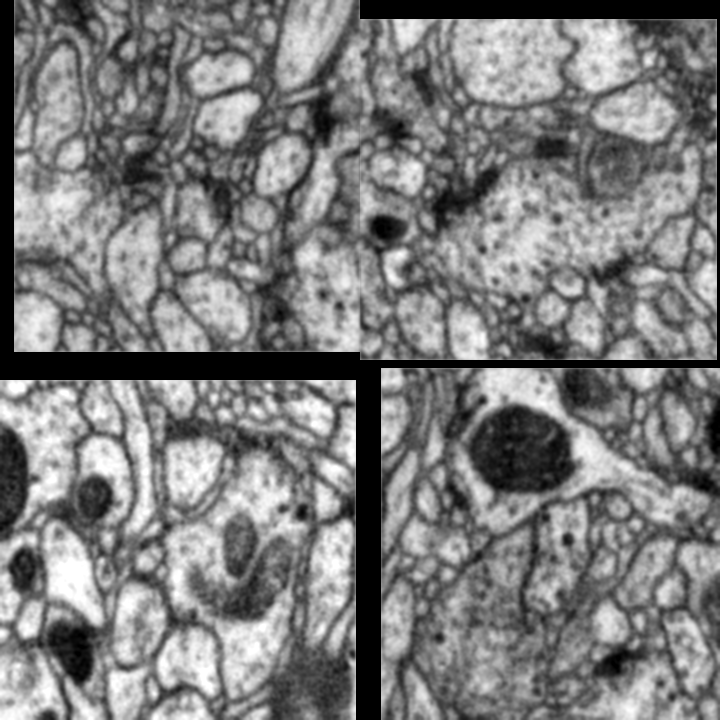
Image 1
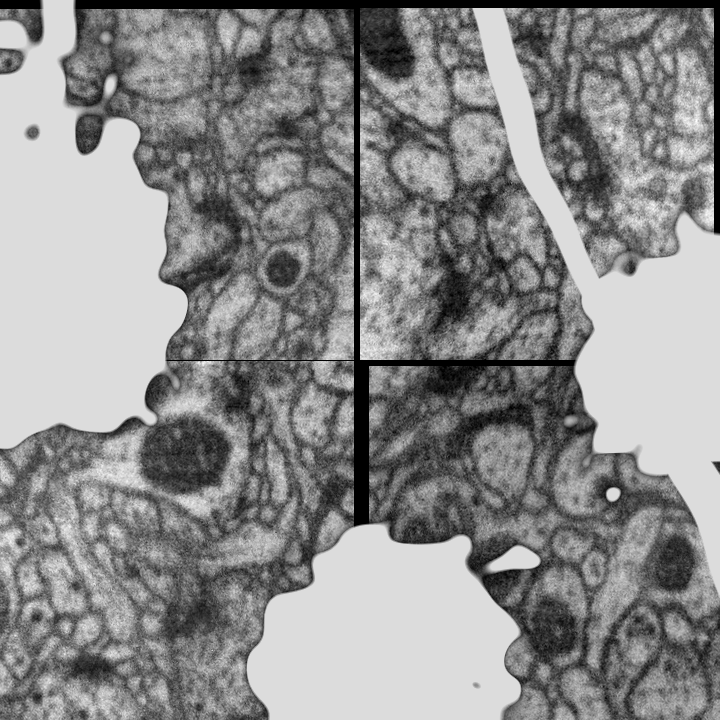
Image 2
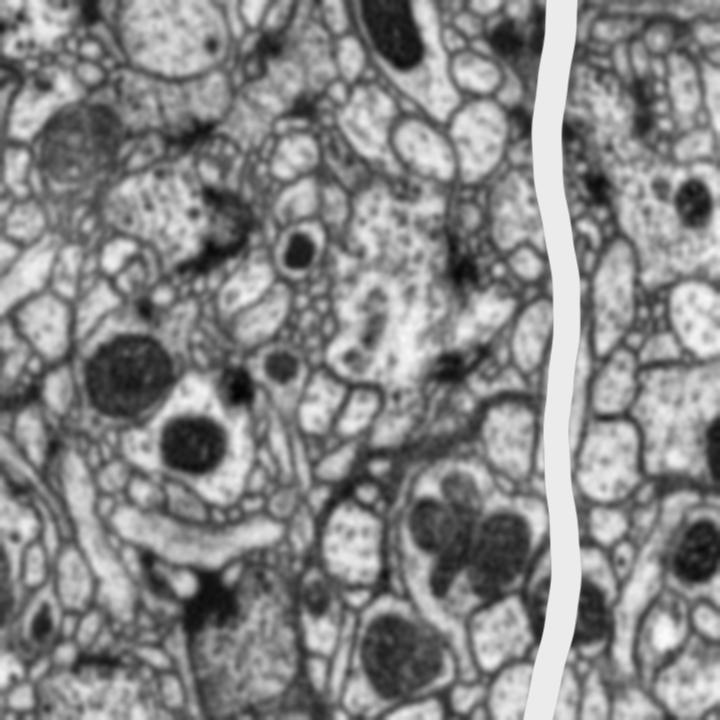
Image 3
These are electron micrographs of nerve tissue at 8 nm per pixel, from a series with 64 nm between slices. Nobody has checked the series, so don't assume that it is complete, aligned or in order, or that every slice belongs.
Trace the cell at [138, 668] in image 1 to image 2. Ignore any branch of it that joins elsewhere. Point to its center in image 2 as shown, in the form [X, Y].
[576, 685]

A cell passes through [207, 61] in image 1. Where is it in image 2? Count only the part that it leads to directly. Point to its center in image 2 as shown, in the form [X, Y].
[473, 87]

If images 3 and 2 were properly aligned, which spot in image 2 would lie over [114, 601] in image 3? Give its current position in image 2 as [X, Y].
[105, 610]

